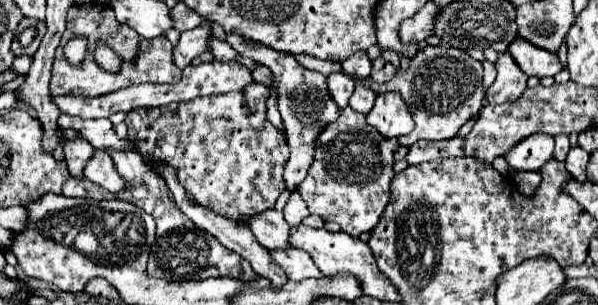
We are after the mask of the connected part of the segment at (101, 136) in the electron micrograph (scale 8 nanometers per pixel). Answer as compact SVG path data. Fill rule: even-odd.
M61 115L59 117L59 127L61 129L79 129L83 133L83 139L87 139L95 149L107 149L115 147L121 151L127 149L137 149L131 141L121 141L113 131L109 119L97 119L97 121L85 121L85 119L75 119L73 115Z

